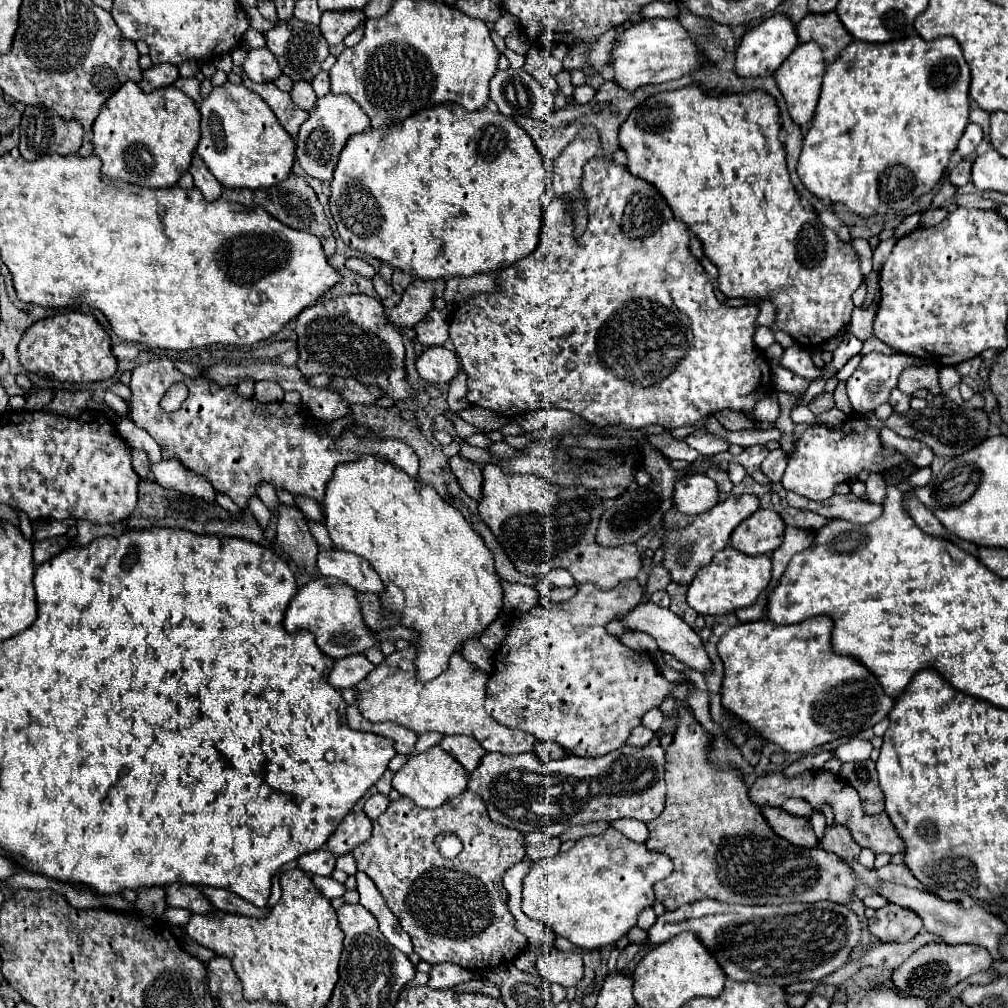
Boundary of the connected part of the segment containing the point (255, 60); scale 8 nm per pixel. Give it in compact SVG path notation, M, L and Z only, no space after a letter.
M265 47L263 49L251 49L249 55L247 55L247 59L245 59L245 63L243 63L243 69L245 69L247 77L253 83L275 81L281 75L279 63L275 61L273 53L267 51Z

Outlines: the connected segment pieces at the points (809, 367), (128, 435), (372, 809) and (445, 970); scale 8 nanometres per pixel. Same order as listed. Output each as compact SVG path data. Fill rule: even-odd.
M795 343L793 347L789 347L789 349L783 351L781 365L783 365L785 369L789 369L789 371L801 375L801 377L805 377L805 379L811 379L811 381L817 379L817 377L823 373L823 369L817 369L817 367L813 365L811 355L809 355L801 345L797 345L797 343Z
M119 415L119 425L117 425L117 433L121 433L123 441L133 447L133 449L143 449L149 457L149 461L161 461L161 449L159 445L155 443L155 439L145 433L143 429L139 429L137 425L133 425L131 417L127 415Z
M375 793L375 795L371 795L369 799L367 799L367 803L365 803L365 815L373 821L373 819L377 819L385 809L387 809L387 805L389 805L389 797L385 797L385 795L381 795L381 793Z
M439 963L433 965L429 971L429 987L433 989L451 989L459 983L465 983L469 979L479 979L477 971L469 971L469 969L459 969L459 965L451 965L451 963Z

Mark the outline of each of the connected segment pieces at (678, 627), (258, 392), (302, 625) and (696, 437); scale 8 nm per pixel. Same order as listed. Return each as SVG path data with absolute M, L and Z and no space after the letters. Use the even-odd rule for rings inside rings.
M651 601L639 603L639 605L637 605L635 609L631 609L625 617L621 617L621 623L623 623L623 627L629 629L629 631L641 631L641 633L651 635L651 637L657 641L657 645L659 645L661 651L671 653L675 659L687 663L691 669L695 669L695 671L699 671L699 673L705 673L705 671L711 669L711 661L709 661L709 657L707 657L707 653L705 653L705 647L703 647L703 643L701 643L701 637L699 637L681 617L677 617L677 615L671 613L669 609L663 609L663 607L659 607L659 605L651 603Z
M259 381L255 385L255 399L267 403L267 401L283 401L283 389L275 381Z
M311 579L303 583L297 589L295 597L289 601L283 627L287 633L295 633L301 629L311 631L317 639L317 647L331 659L363 653L367 647L379 645L379 641L375 641L375 637L363 623L355 589L339 579Z
M697 429L695 433L691 433L685 443L689 447L695 447L699 453L707 453L707 455L715 455L715 453L721 453L721 451L727 451L729 449L729 443L717 435L711 435L707 433L705 429Z

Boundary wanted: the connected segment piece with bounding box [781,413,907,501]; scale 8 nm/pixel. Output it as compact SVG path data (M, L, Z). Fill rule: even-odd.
M851 413L843 421L841 429L827 427L827 425L807 427L799 437L799 441L795 443L795 451L789 457L781 483L787 491L795 491L813 501L825 501L827 497L833 497L835 485L857 479L861 471L885 473L887 469L903 461L907 461L907 457L897 451L885 457L885 447L881 443L879 431L871 429L871 425L865 423L865 417L861 413Z

